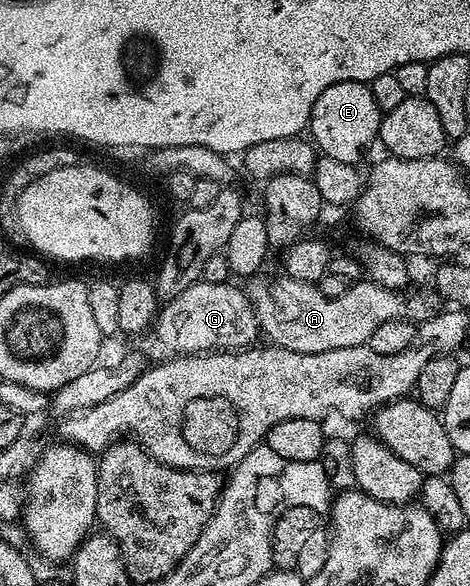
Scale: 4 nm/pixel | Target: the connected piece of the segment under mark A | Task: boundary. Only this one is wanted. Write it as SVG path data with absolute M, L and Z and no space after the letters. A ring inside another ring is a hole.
M258 277L254 283L248 287L250 303L254 307L254 312L258 318L258 329L263 336L266 335L271 344L276 347L283 347L296 353L324 353L328 349L348 349L349 347L361 347L369 344L372 333L384 321L393 319L409 319L411 323L417 325L423 323L425 319L431 319L433 315L443 310L444 300L437 291L427 289L427 291L414 291L411 295L399 293L388 289L379 283L369 281L354 281L341 297L324 297L320 293L318 286L304 281L296 281L289 277L282 279L262 279Z

